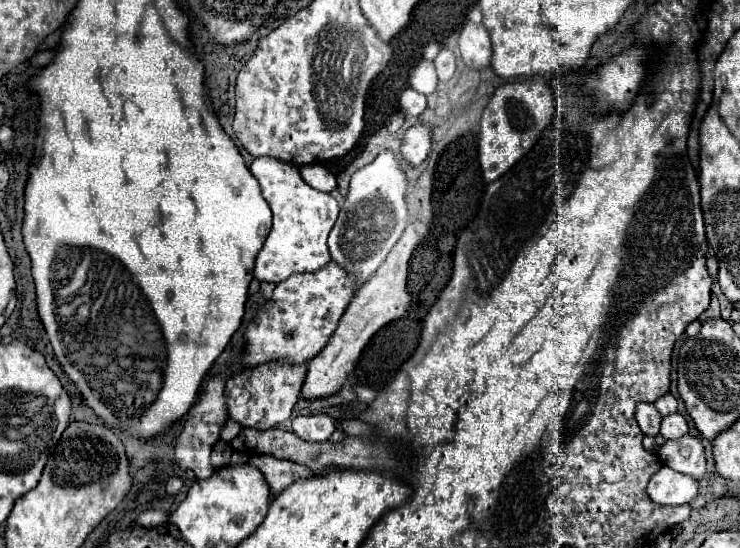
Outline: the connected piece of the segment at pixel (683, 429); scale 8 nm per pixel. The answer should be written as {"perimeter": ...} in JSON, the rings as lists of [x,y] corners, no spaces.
{"perimeter":[[[678,412],[664,416],[662,418],[662,426],[660,426],[660,434],[666,440],[674,440],[674,438],[682,438],[688,434],[688,424],[684,420],[684,416],[680,416]]]}

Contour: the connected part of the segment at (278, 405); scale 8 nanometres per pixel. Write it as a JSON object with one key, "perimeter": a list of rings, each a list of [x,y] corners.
{"perimeter":[[[268,362],[262,364],[254,370],[244,370],[236,376],[232,376],[226,382],[226,398],[230,398],[230,390],[232,388],[246,388],[250,398],[246,404],[236,404],[236,402],[228,402],[228,410],[230,410],[230,418],[234,422],[238,422],[240,426],[250,426],[254,430],[268,430],[274,428],[276,424],[284,422],[290,418],[294,404],[300,398],[300,388],[306,376],[306,364],[300,366],[286,366],[280,362]]]}

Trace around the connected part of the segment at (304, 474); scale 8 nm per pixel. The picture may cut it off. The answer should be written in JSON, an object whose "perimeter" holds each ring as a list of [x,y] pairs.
{"perimeter":[[[252,454],[250,464],[258,466],[258,470],[262,470],[262,476],[266,478],[266,482],[274,494],[280,494],[294,480],[312,478],[312,470],[308,472],[306,466],[290,462],[290,460],[278,460],[268,454]]]}

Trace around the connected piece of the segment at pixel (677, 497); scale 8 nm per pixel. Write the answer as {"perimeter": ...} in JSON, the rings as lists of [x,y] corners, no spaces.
{"perimeter":[[[662,466],[648,482],[646,494],[652,502],[662,506],[688,504],[698,494],[698,482],[686,474],[674,472],[668,466]]]}

